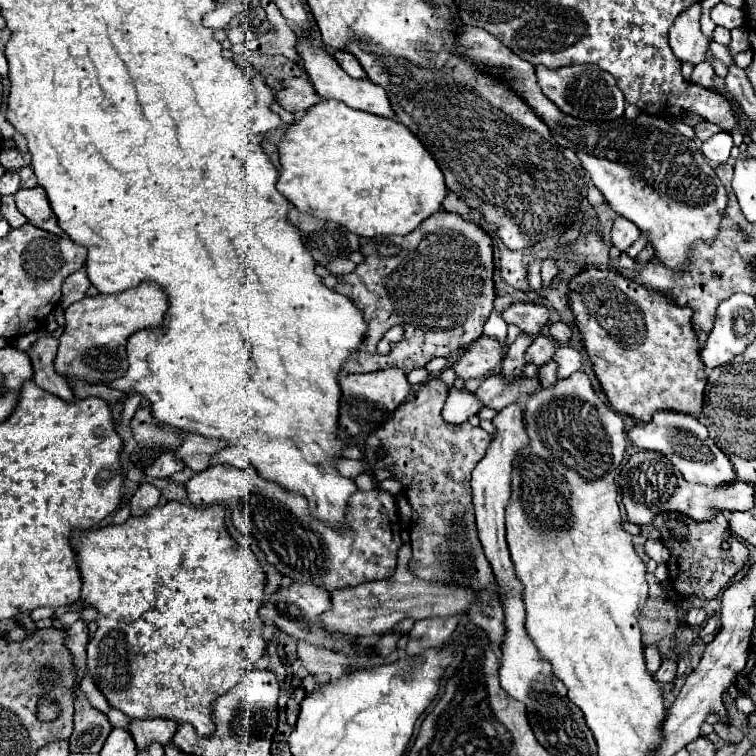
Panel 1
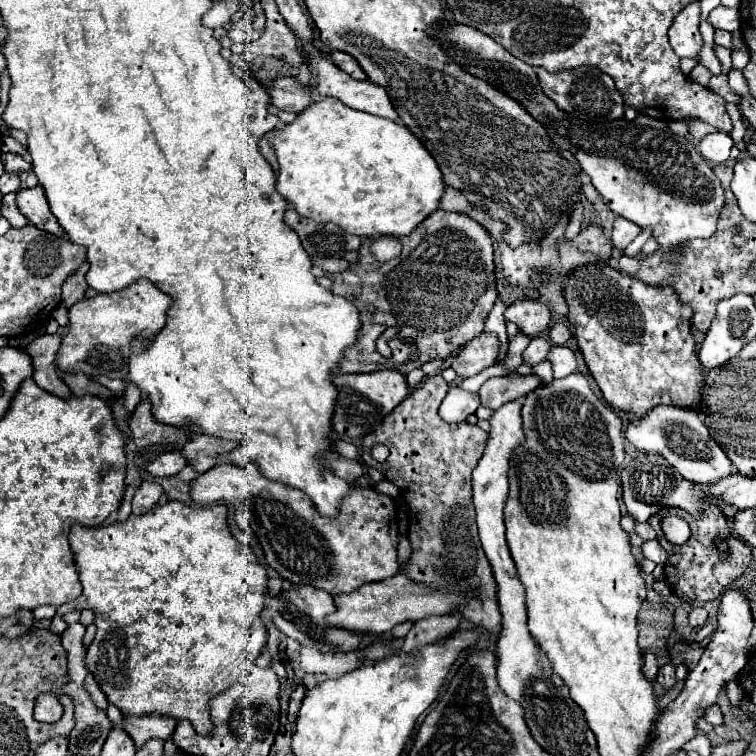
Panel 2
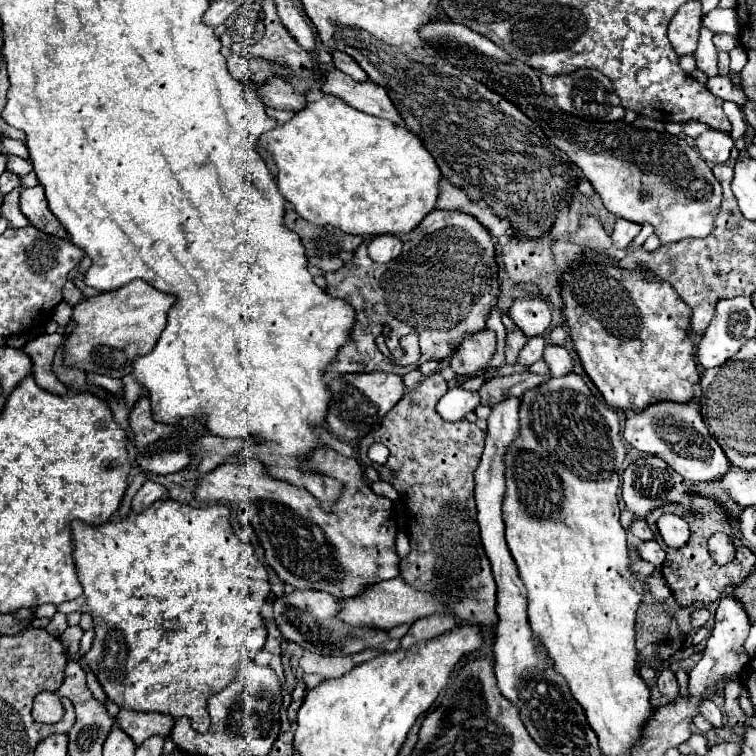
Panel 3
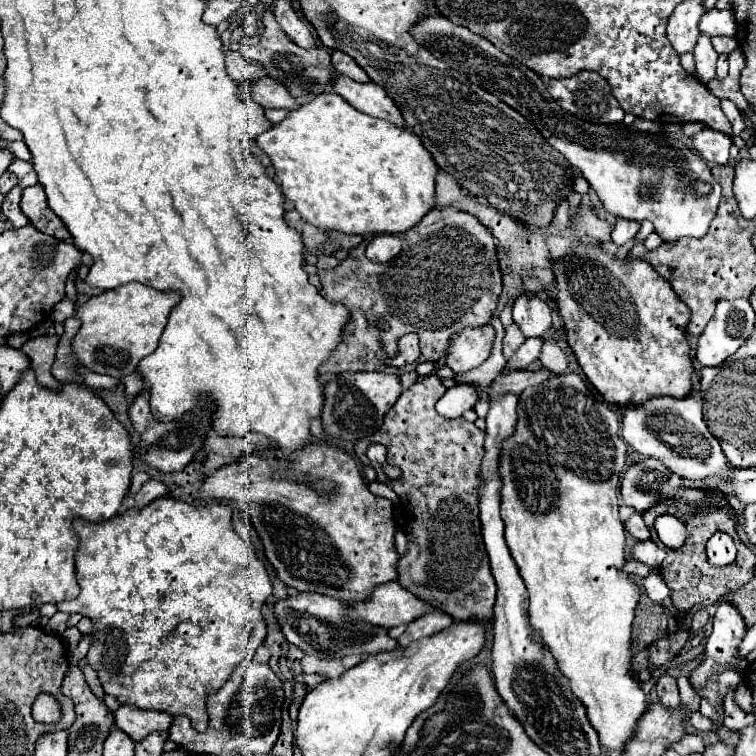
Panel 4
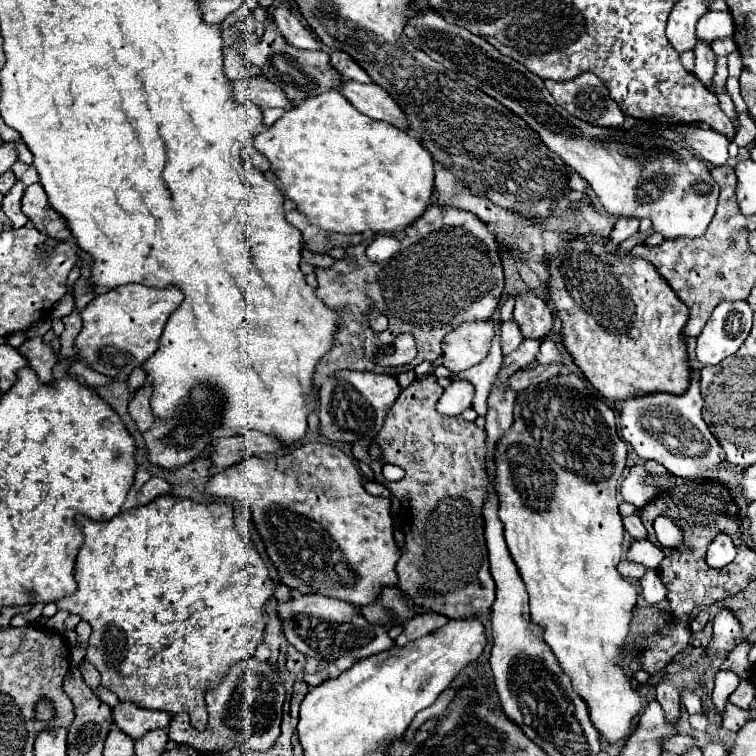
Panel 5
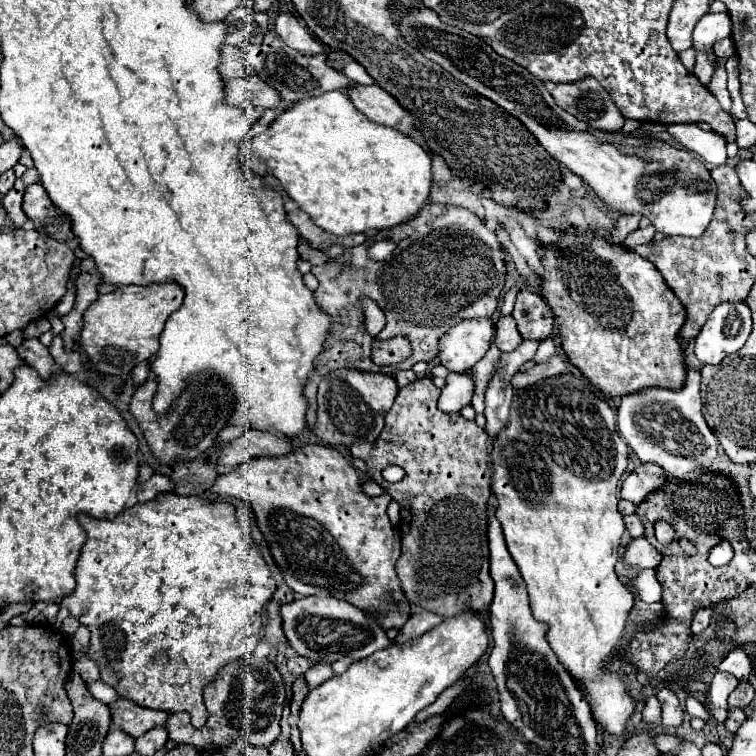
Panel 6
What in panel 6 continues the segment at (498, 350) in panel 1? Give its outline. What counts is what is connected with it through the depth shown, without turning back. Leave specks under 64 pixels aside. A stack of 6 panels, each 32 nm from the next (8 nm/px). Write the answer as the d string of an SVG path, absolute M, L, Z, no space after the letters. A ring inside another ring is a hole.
M464 318L438 340L438 358L450 372L470 370L490 348L494 322L490 318Z

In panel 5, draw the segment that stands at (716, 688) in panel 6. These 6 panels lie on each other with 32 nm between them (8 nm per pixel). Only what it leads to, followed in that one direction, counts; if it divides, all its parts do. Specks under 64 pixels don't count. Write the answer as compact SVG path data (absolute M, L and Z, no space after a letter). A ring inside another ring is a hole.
M720 670L716 672L714 678L714 690L712 690L712 702L714 702L714 710L716 716L724 716L724 708L730 694L738 687L740 678L733 672Z

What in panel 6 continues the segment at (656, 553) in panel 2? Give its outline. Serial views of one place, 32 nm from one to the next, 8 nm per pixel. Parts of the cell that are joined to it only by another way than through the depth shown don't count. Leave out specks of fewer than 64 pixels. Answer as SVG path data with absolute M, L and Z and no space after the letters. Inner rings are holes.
M632 538L626 544L624 564L628 568L656 568L660 564L660 552L646 538Z

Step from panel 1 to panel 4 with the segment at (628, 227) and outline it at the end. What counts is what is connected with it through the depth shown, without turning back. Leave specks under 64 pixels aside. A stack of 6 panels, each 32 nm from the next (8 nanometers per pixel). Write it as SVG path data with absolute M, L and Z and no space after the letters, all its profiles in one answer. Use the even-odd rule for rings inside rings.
M618 218L614 230L612 230L612 242L616 246L622 246L624 242L632 240L636 236L636 232L640 230L640 222L636 220L626 220L626 218Z

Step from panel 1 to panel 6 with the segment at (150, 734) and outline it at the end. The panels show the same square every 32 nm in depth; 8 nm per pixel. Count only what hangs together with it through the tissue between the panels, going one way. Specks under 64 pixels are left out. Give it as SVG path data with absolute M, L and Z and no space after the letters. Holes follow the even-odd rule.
M120 698L108 706L112 714L112 724L130 734L132 738L140 738L154 726L164 726L168 714L162 710L150 710L134 704L128 698Z

